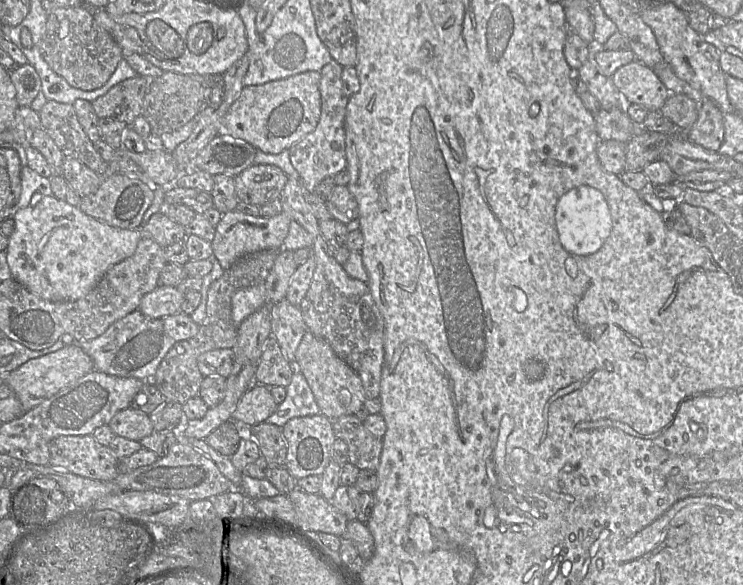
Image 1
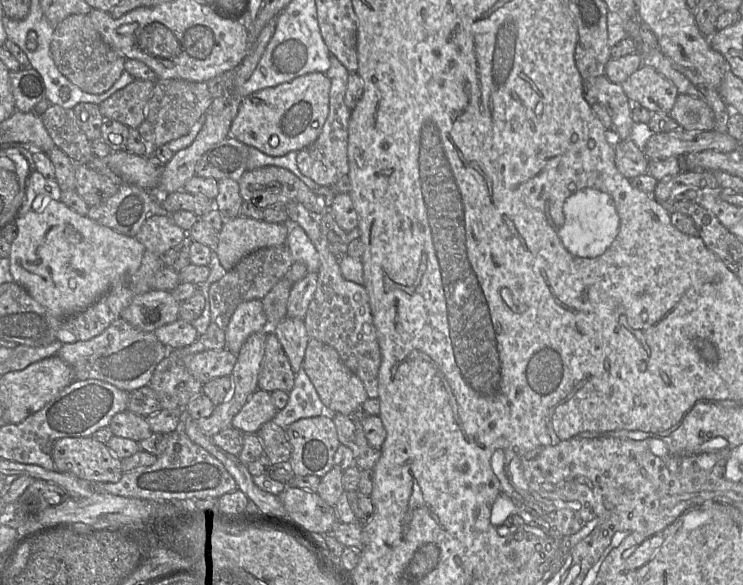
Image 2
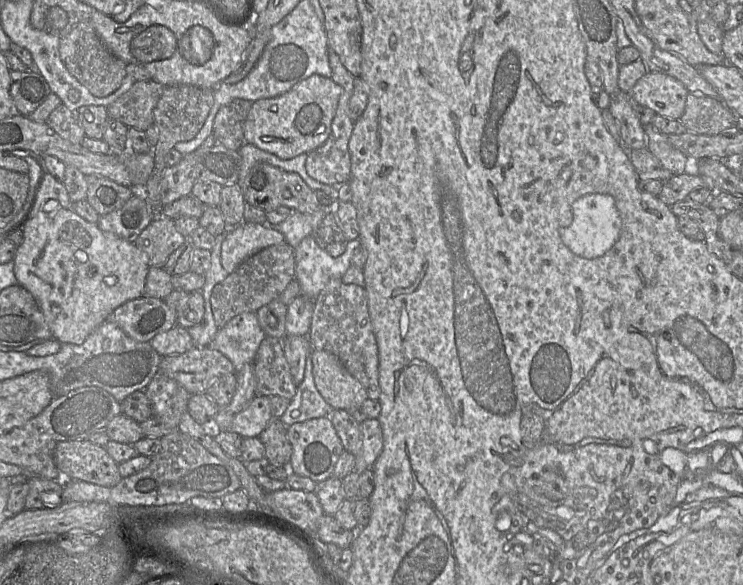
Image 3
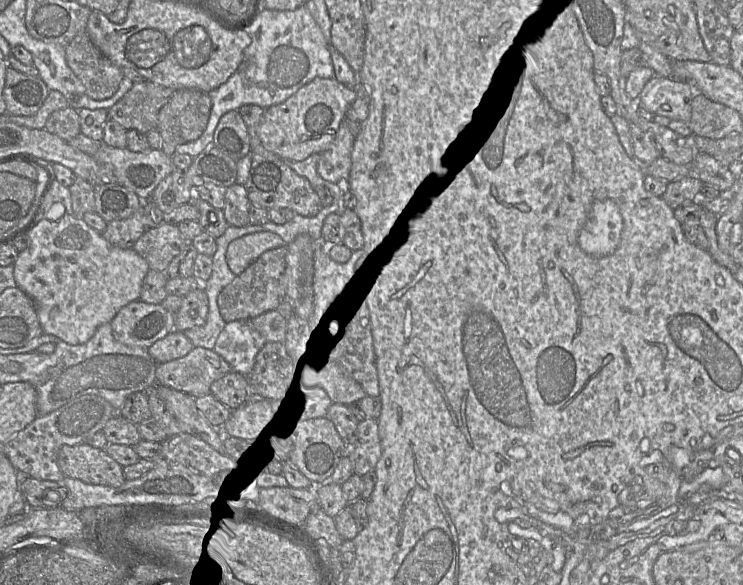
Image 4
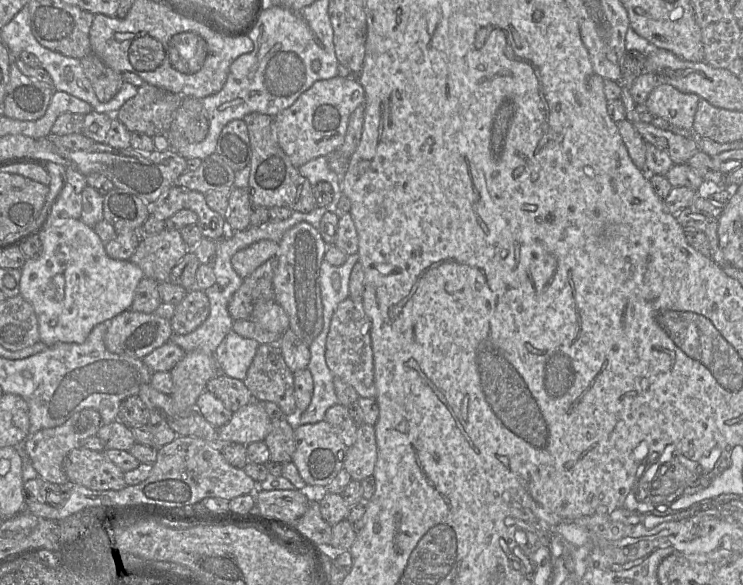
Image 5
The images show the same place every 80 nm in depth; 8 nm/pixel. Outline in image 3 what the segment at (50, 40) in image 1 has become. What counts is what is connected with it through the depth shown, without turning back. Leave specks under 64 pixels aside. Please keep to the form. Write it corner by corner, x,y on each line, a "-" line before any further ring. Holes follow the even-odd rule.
90,21
80,22
60,39
59,53
69,73
98,98
106,97
116,91
127,75
126,63
106,48

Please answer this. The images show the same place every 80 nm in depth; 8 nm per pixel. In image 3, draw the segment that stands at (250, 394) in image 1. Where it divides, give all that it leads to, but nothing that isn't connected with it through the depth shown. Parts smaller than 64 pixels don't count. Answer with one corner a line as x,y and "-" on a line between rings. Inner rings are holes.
256,395
251,403
234,417
230,431
244,438
258,437
273,419
270,398

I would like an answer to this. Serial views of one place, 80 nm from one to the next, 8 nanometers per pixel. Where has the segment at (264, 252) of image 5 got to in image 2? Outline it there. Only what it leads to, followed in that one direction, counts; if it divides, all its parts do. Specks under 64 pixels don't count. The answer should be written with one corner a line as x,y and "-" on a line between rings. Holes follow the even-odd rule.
239,215
225,219
218,233
216,252
228,272
251,252
286,244
288,229
284,223
271,223

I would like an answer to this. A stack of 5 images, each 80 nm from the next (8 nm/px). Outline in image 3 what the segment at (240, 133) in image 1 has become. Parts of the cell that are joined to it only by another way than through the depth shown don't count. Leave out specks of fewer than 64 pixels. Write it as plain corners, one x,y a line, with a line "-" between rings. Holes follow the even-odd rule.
313,74
277,97
254,101
242,123
245,142
281,159
313,151
330,135
342,91
342,87
331,78

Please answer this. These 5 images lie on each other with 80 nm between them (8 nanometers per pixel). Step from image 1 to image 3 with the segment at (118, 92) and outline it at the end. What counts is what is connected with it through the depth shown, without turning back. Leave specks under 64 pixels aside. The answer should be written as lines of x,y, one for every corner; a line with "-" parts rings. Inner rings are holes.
136,81
131,88
106,107
109,118
128,128
146,131
153,125
153,111
164,86
153,81

